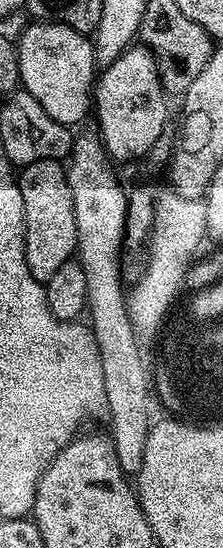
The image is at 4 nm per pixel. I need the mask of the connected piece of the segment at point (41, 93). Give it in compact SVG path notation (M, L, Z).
M34 20L16 38L19 59L20 88L30 93L55 119L55 123L76 127L91 113L91 98L95 93L95 58L93 42L88 36L57 21Z

